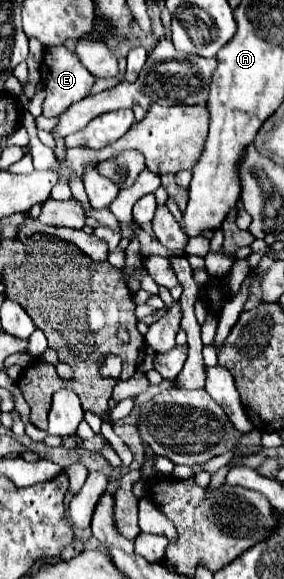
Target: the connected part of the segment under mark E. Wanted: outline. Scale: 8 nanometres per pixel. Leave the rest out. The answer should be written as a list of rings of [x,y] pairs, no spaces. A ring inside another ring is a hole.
[[[62,44],[46,48],[44,58],[42,58],[42,86],[44,86],[44,92],[46,92],[46,98],[44,98],[44,104],[42,104],[42,114],[46,118],[60,116],[60,112],[64,112],[70,104],[86,98],[90,94],[94,82],[96,82],[96,78],[82,66],[76,52],[68,50]]]

